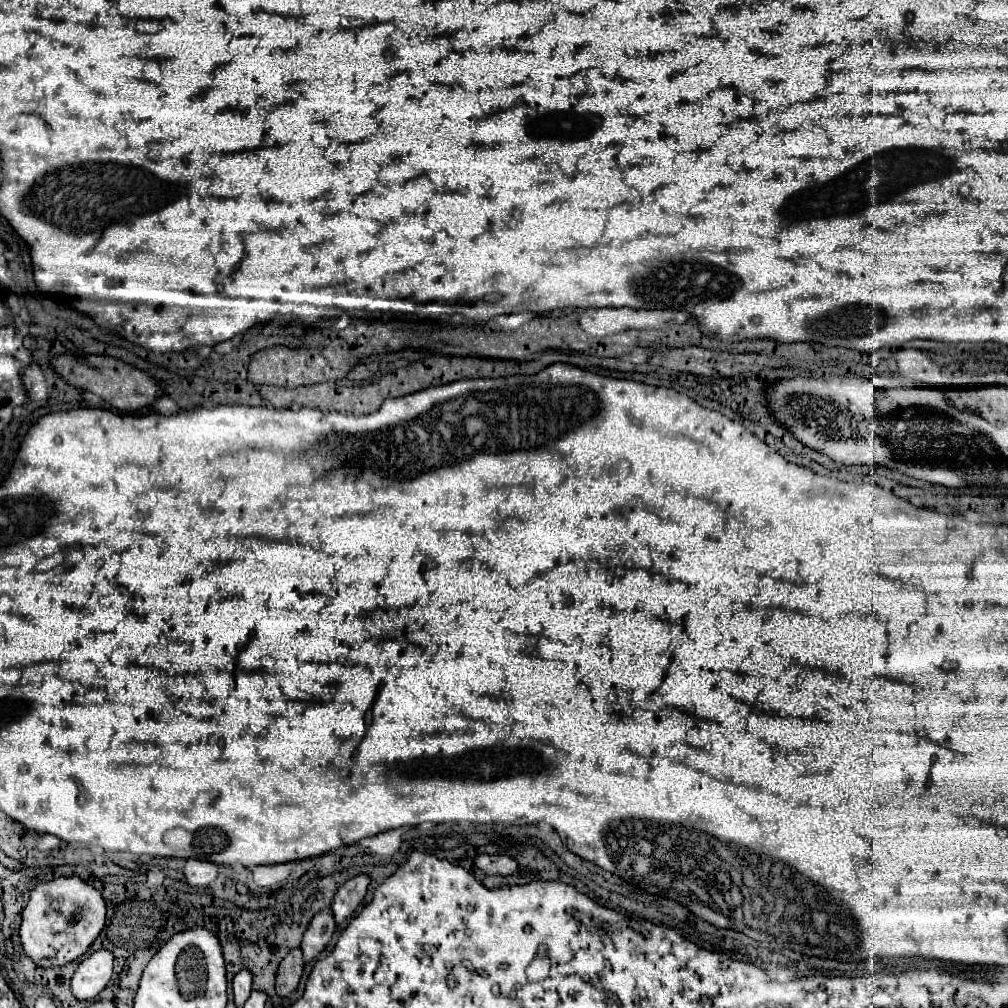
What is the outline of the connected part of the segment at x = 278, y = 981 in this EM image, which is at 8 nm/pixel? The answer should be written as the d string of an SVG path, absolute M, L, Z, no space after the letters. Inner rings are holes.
M293 950L281 960L281 966L275 978L275 992L279 998L287 998L289 994L297 990L301 974L303 974L303 966L305 962L301 958L301 950Z

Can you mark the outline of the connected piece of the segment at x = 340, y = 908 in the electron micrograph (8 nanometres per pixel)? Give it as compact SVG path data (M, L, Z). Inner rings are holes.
M355 876L351 880L347 880L335 894L335 900L331 904L333 916L337 924L343 924L345 920L349 920L355 910L361 906L365 894L367 894L367 886L369 886L369 878L367 876Z

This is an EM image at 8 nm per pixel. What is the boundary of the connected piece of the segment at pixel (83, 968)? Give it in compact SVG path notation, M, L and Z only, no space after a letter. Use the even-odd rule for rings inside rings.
M97 950L87 956L73 974L71 992L77 1000L95 1000L113 974L113 954Z

